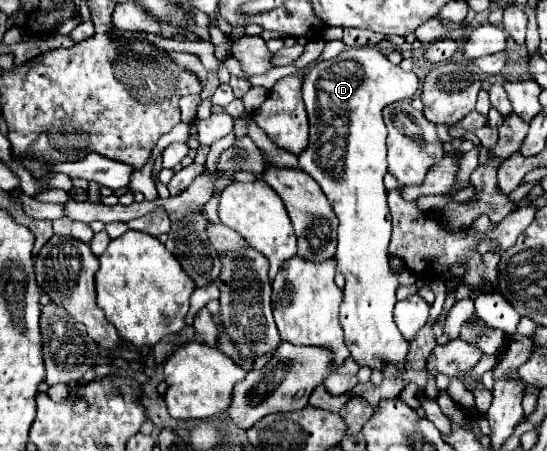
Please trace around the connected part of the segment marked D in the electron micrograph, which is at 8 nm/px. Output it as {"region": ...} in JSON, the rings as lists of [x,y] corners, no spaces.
{"region":[[[356,46],[346,48],[334,60],[320,62],[312,68],[302,80],[304,104],[310,120],[310,140],[302,154],[298,154],[298,166],[310,174],[326,198],[330,200],[334,214],[340,220],[338,226],[338,248],[336,262],[338,270],[346,278],[344,302],[340,306],[340,322],[344,328],[344,338],[350,350],[350,356],[358,366],[368,366],[380,370],[382,378],[398,380],[404,366],[410,344],[398,332],[392,310],[396,304],[396,288],[400,284],[414,284],[419,277],[407,269],[400,276],[394,276],[388,268],[388,244],[392,236],[392,218],[386,204],[386,188],[382,178],[386,174],[386,126],[382,122],[382,108],[404,98],[412,98],[418,90],[418,78],[412,72],[404,72],[400,66],[394,66],[376,46]]]}

